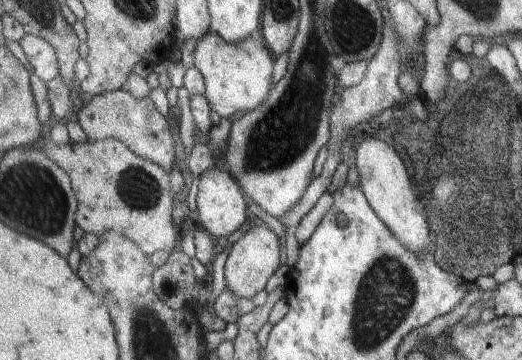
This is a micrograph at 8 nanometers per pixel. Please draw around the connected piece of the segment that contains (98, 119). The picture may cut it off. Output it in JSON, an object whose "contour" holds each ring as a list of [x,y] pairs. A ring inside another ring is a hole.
{"contour":[[[119,89],[94,99],[79,112],[79,123],[86,136],[93,142],[118,138],[127,143],[135,154],[159,163],[165,170],[173,170],[177,160],[177,142],[171,130],[172,122],[161,114],[151,98],[140,99],[127,89]]]}

